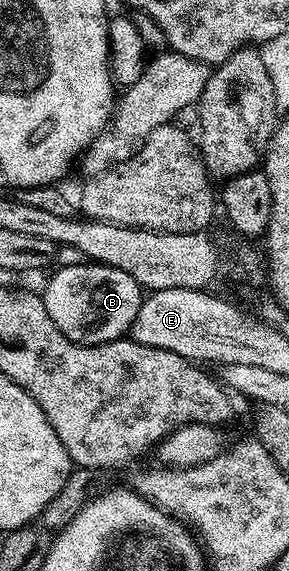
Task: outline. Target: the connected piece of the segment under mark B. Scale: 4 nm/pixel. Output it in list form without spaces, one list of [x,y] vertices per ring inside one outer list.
[[[80,263],[84,265],[64,265],[48,281],[48,286],[42,289],[44,306],[54,319],[58,331],[62,331],[64,337],[76,341],[79,345],[101,345],[107,341],[121,340],[129,332],[138,315],[142,300],[140,284],[126,271],[118,271],[118,267],[98,265],[95,263]]]

